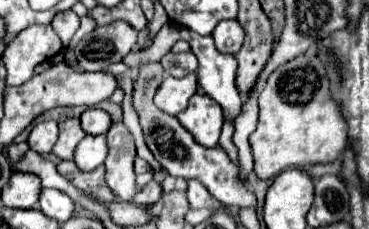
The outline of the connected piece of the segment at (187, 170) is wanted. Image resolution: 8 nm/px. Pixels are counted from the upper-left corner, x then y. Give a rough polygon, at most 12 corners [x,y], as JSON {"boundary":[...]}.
{"boundary":[[160,62],[140,64],[132,106],[160,166],[198,178],[226,208],[256,206],[222,148],[154,106]]}

